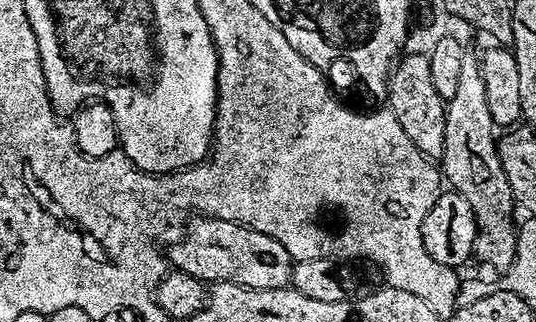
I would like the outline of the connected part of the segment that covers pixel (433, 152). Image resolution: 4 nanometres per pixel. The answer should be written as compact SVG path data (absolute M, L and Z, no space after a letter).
M403 54L395 62L388 80L388 109L400 121L400 129L408 133L412 145L431 161L442 158L444 149L444 121L446 120L446 103L436 93L436 85L432 85L432 69L430 60L425 54Z

